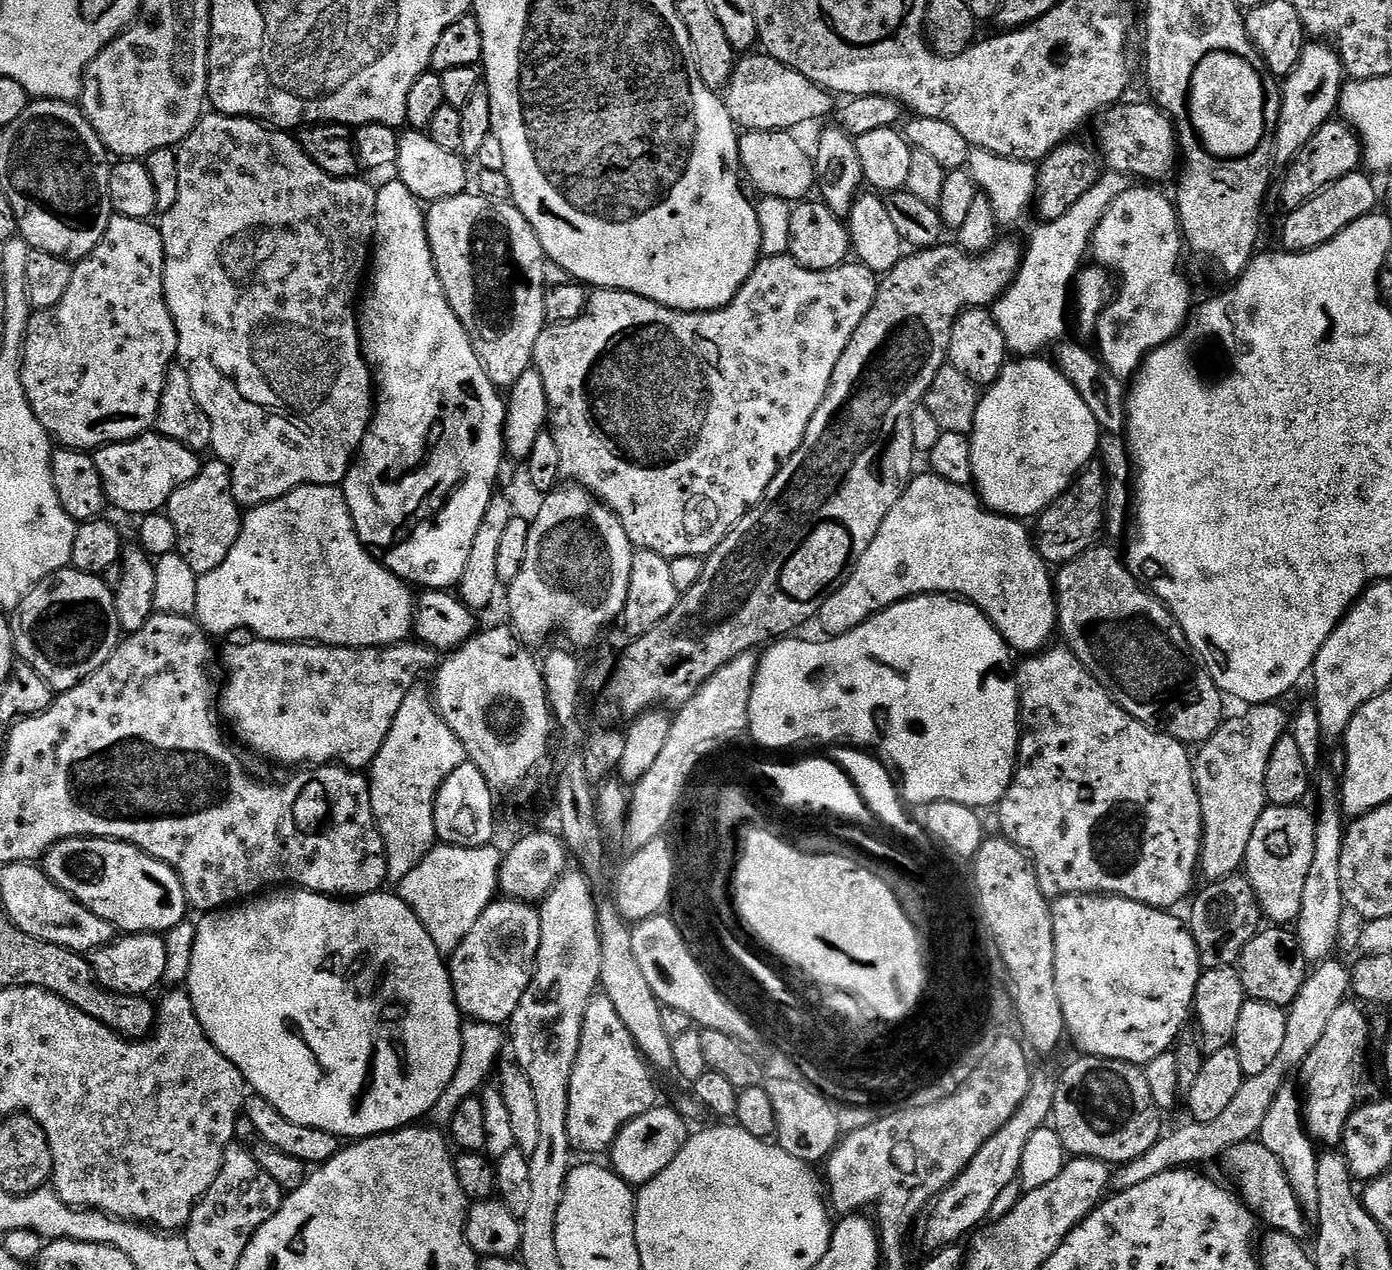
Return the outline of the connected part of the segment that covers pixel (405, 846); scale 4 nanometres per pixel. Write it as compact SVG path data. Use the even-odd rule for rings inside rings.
M417 686L412 693L398 706L398 714L394 718L394 726L390 726L390 734L386 734L386 742L382 742L382 750L374 758L370 769L370 806L376 819L376 828L380 837L384 839L384 846L388 853L388 880L399 882L406 878L424 858L434 845L436 839L436 823L434 822L434 806L436 792L458 770L458 766L466 763L462 742L436 712L431 695Z

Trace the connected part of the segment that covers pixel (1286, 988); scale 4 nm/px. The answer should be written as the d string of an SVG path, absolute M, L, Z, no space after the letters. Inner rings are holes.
M1268 926L1257 932L1256 937L1246 942L1238 967L1247 999L1270 1002L1282 1009L1287 1009L1296 1001L1309 975L1304 969L1306 961L1295 931L1284 926Z

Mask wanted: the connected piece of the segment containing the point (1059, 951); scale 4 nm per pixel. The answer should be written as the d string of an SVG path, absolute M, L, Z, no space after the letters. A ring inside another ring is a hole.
M1081 894L1079 896L1061 896L1051 901L1052 925L1054 926L1054 982L1058 986L1060 1005L1064 1015L1064 1027L1067 1035L1086 1056L1101 1056L1107 1060L1121 1060L1127 1064L1143 1066L1149 1064L1158 1054L1166 1054L1173 1051L1176 1039L1184 1028L1184 1023L1189 1023L1193 1015L1192 1003L1196 987L1200 981L1201 966L1198 946L1194 942L1191 931L1186 927L1185 921L1180 920L1168 910L1151 908L1145 904L1139 904L1133 900L1127 900L1121 896L1105 896L1103 894Z

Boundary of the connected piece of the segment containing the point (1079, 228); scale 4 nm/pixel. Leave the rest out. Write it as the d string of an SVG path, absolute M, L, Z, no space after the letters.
M1105 171L1100 180L1074 202L1069 212L1062 214L1062 218L1037 223L1024 248L1024 261L1020 263L1014 282L990 308L1009 353L1032 358L1043 353L1040 352L1043 348L1051 349L1065 339L1064 315L1070 312L1070 289L1089 255L1094 230L1102 222L1108 207L1129 187L1129 177L1120 172Z

